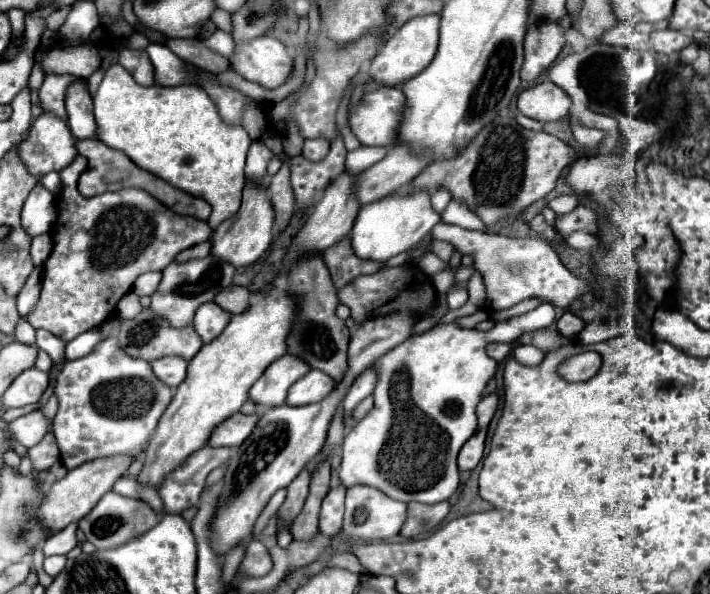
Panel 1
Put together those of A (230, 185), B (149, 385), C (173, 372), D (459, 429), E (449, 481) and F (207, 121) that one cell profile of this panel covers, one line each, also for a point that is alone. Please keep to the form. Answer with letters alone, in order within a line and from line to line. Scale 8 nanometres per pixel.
A F
B
C
D E

